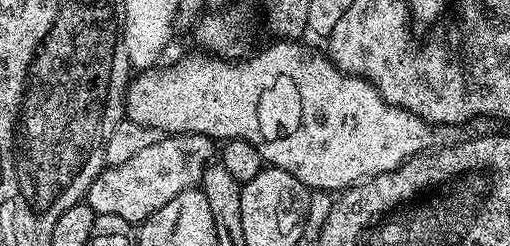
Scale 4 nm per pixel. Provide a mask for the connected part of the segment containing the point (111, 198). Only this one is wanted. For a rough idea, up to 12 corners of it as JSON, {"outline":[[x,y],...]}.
{"outline":[[163,135],[87,188],[96,214],[141,223],[196,188],[205,135]]}

